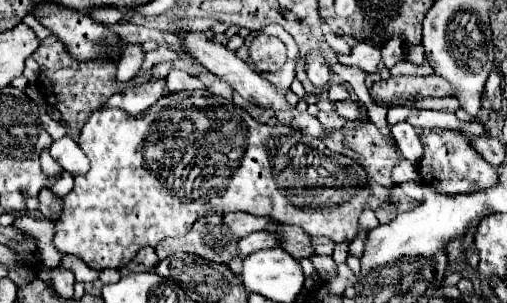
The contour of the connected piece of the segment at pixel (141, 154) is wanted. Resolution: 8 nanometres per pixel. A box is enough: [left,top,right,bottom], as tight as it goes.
[53,92,371,270]

